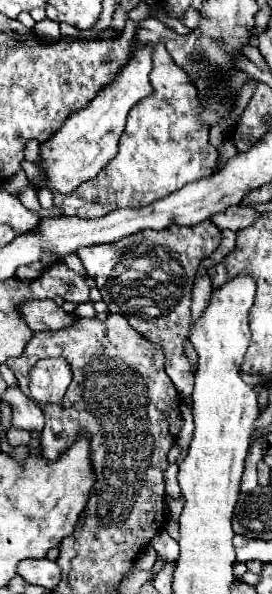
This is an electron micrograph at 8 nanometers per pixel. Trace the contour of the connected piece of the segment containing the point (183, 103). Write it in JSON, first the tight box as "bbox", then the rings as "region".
{"bbox":[54,43,218,219],"region":[[[156,43],[152,51],[154,69],[150,73],[150,85],[152,95],[142,99],[142,103],[134,105],[130,109],[126,129],[118,143],[116,157],[90,181],[82,183],[78,189],[74,189],[70,195],[54,193],[54,205],[64,209],[64,215],[74,215],[80,219],[98,219],[106,213],[120,209],[120,207],[146,207],[154,203],[156,199],[162,199],[178,189],[182,189],[190,181],[198,181],[212,175],[212,167],[218,161],[218,151],[208,141],[208,127],[198,117],[198,91],[194,83],[188,79],[188,75],[170,59],[170,53],[166,51],[164,43]]]}

